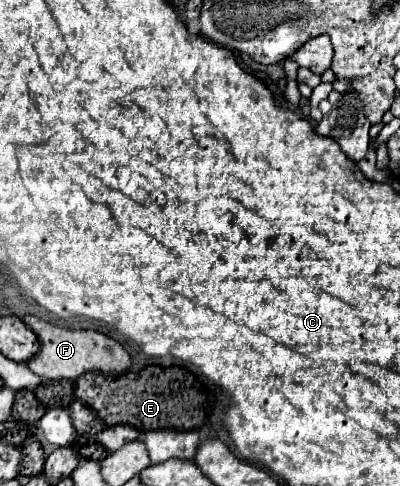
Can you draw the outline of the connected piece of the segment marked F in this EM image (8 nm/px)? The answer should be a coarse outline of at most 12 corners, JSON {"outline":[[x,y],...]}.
{"outline":[[34,316],[42,348],[28,368],[48,380],[124,374],[130,354],[106,334]]}

